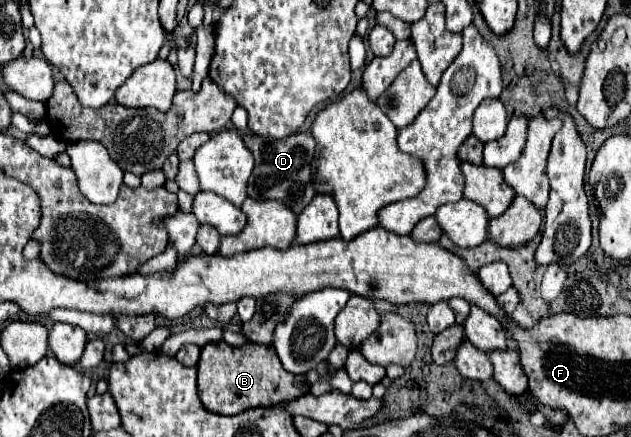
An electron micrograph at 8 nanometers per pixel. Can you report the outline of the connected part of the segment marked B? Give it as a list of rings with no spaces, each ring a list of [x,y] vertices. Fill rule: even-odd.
[[[248,341],[242,347],[230,347],[226,343],[208,343],[202,347],[200,361],[198,361],[198,389],[200,389],[200,399],[206,405],[206,409],[222,415],[236,415],[242,413],[250,407],[274,407],[282,405],[288,401],[294,401],[310,391],[306,383],[306,375],[294,375],[282,369],[278,355],[274,355],[274,349],[268,345],[258,345]]]

